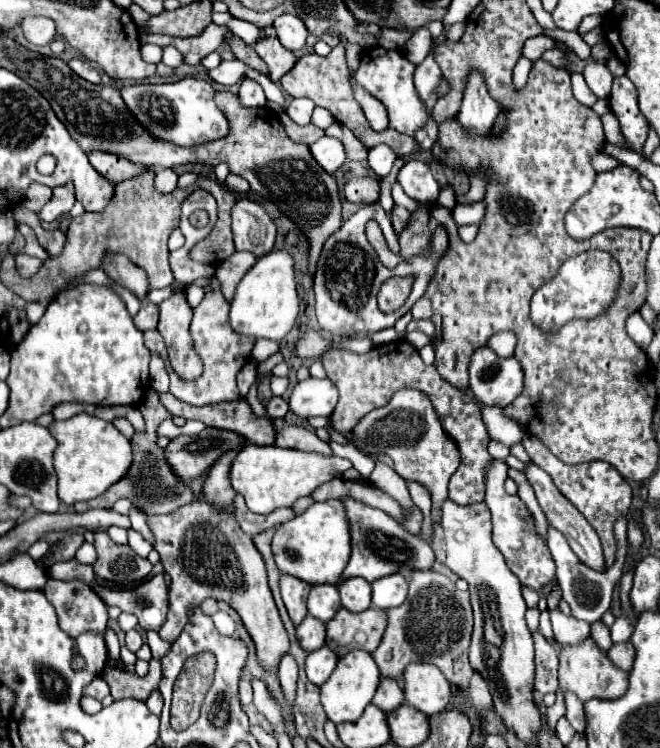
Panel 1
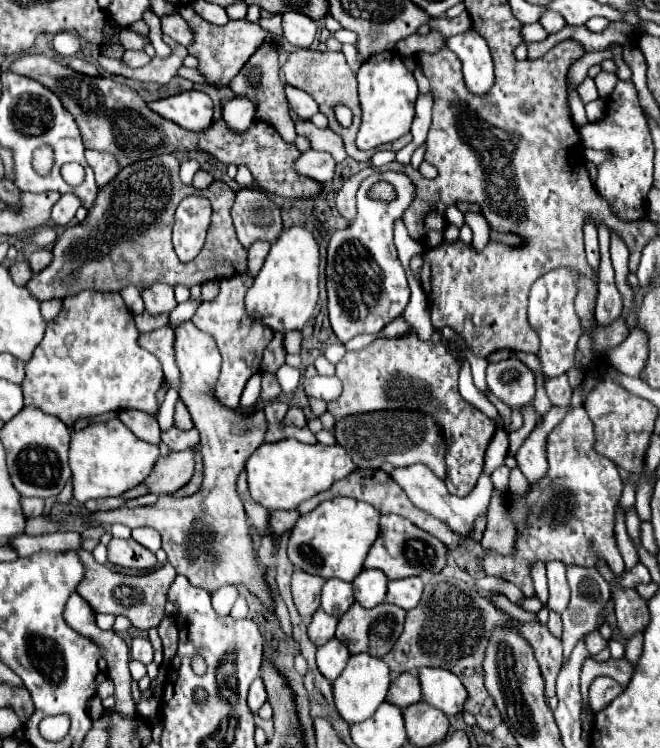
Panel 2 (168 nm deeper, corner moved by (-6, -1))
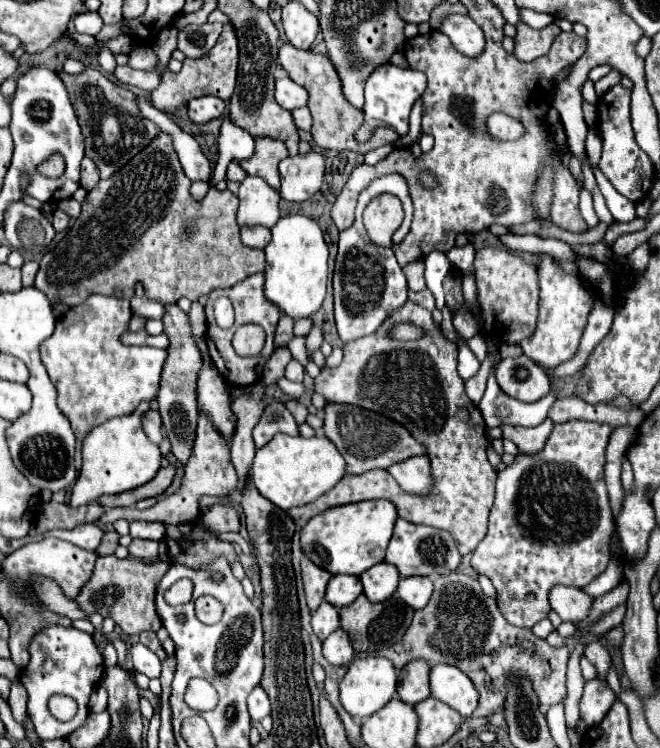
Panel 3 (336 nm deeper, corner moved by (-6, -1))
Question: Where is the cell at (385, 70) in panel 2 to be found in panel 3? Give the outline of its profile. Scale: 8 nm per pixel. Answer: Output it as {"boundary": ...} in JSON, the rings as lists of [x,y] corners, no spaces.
{"boundary":[[[384,63],[380,67],[376,67],[370,73],[370,77],[366,79],[366,89],[364,89],[366,103],[362,107],[364,123],[356,131],[354,139],[360,143],[366,143],[372,137],[372,131],[378,129],[380,125],[394,129],[398,135],[406,135],[408,133],[408,113],[410,113],[414,101],[424,93],[424,89],[426,89],[426,75],[420,71],[402,69],[392,63]]]}

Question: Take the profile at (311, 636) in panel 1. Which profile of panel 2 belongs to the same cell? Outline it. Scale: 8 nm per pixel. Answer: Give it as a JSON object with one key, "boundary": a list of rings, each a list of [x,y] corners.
{"boundary":[[[318,609],[314,615],[312,615],[312,621],[308,625],[308,637],[312,639],[312,643],[316,647],[328,643],[332,637],[334,637],[334,631],[336,631],[336,623],[338,619],[324,613],[322,609]]]}

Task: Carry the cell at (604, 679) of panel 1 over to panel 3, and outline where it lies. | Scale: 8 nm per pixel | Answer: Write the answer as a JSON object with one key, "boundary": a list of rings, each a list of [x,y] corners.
{"boundary":[[[596,677],[592,681],[586,681],[584,695],[580,701],[580,715],[588,723],[588,727],[596,727],[600,719],[604,719],[608,709],[614,705],[614,701],[616,693],[608,687],[604,679]]]}

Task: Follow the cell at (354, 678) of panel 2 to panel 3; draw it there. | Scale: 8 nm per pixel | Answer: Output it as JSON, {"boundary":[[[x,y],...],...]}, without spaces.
{"boundary":[[[358,657],[350,663],[342,683],[340,683],[340,701],[344,705],[344,709],[352,715],[352,717],[370,717],[376,711],[380,711],[396,693],[396,671],[394,665],[388,659],[382,657]]]}

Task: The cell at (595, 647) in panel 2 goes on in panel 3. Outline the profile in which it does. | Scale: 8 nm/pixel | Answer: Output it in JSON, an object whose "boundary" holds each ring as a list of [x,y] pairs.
{"boundary":[[[592,641],[592,643],[586,645],[584,655],[596,665],[598,677],[600,677],[600,679],[606,679],[606,671],[608,671],[608,667],[610,667],[610,653],[608,653],[608,649],[606,649],[602,643]]]}

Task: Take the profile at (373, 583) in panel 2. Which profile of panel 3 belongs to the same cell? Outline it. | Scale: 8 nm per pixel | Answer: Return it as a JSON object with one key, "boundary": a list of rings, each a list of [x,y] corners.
{"boundary":[[[378,563],[360,575],[360,581],[364,585],[364,595],[372,603],[388,599],[396,591],[398,579],[400,575],[396,567],[392,567],[390,563]]]}

